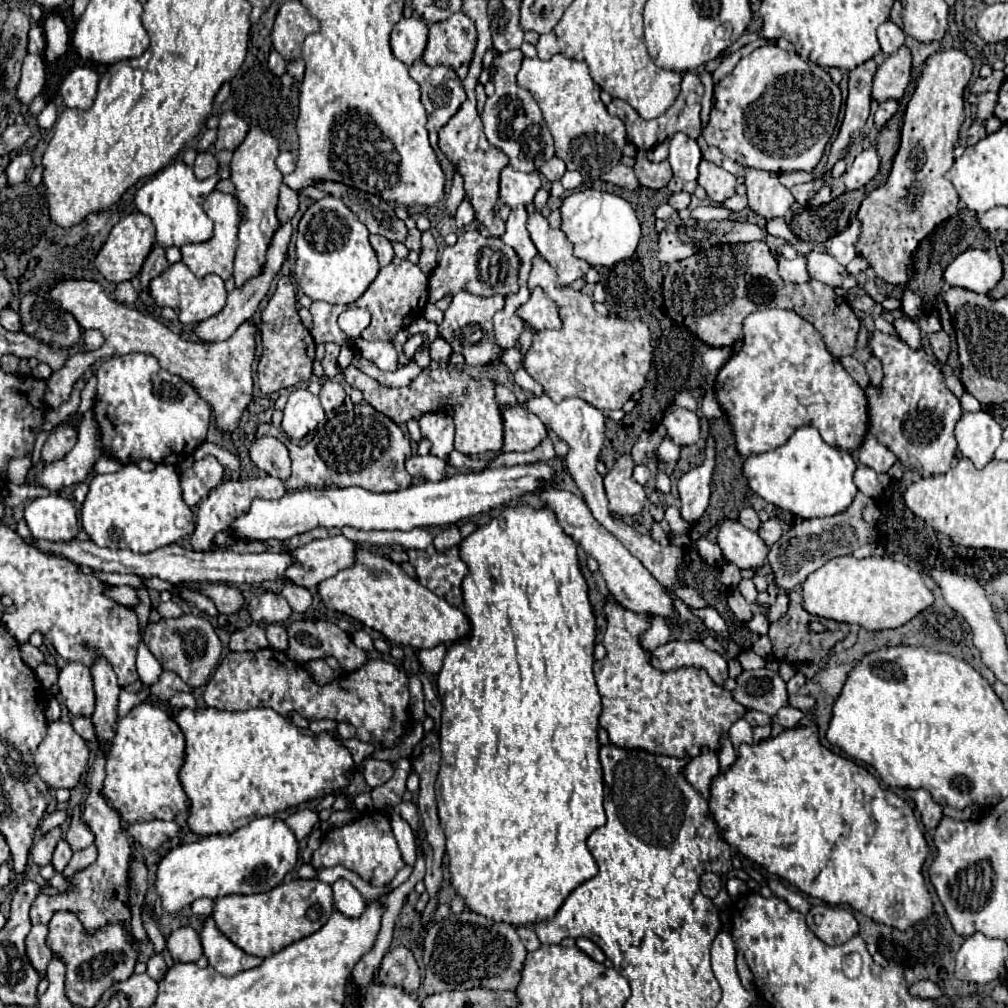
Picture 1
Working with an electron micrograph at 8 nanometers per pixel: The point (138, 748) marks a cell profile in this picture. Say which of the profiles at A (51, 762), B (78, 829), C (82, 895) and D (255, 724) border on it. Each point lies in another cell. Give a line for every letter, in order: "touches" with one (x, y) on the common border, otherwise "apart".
A: apart
B: apart
C: touches (103, 792)
D: touches (181, 763)

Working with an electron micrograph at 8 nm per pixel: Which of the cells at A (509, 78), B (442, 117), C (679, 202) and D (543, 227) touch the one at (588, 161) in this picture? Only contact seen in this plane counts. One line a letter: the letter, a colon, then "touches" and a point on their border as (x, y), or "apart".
A: touches (537, 105)
B: apart
C: apart
D: apart

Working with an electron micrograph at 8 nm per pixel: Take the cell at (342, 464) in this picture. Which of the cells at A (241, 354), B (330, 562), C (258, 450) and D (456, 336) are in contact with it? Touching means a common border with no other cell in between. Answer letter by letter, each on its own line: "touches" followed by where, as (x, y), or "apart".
A: apart
B: apart
C: touches (285, 447)
D: apart

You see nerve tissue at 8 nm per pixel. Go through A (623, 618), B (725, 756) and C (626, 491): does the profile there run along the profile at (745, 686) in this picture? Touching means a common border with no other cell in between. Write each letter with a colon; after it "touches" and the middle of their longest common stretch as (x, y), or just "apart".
A: touches (738, 701)
B: apart
C: apart

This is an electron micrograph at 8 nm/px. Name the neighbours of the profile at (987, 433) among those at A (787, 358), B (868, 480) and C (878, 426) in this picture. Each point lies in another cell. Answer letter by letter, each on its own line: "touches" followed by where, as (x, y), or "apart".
A: apart
B: apart
C: touches (954, 435)

